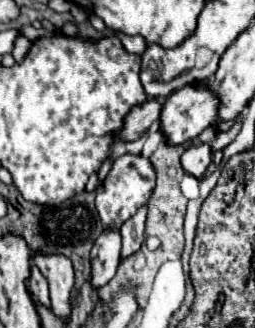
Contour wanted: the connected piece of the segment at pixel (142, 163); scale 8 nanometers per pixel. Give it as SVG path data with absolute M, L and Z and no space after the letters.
M123 155L113 161L113 167L105 181L95 191L95 207L99 213L99 219L103 223L103 229L121 229L121 225L137 213L139 207L143 207L151 193L155 189L155 171L151 169L151 163L141 155Z

